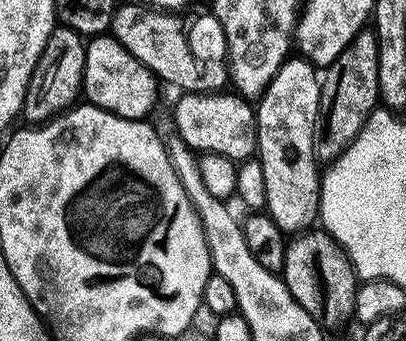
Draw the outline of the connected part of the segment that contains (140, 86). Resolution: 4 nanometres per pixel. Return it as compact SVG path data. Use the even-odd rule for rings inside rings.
M96 36L88 43L83 79L86 103L126 120L146 121L159 100L159 88L160 81L145 65L137 62L137 58L133 58L133 54L129 54L129 50L125 50L114 36Z

